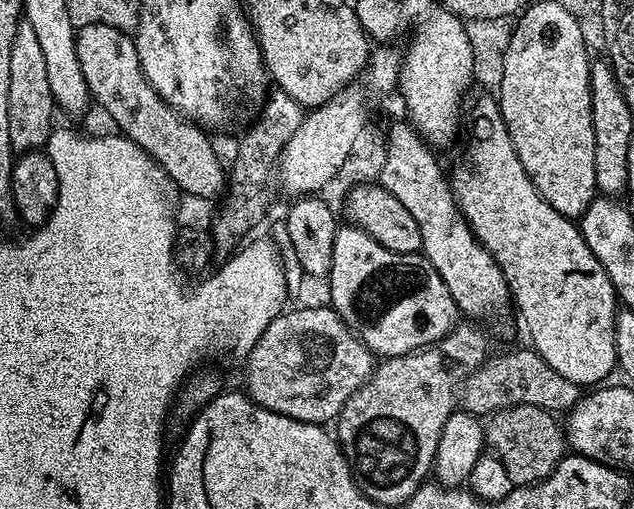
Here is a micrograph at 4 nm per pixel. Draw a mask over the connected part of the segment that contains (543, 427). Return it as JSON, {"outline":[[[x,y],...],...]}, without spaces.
{"outline":[[[510,406],[507,410],[499,410],[485,423],[486,446],[508,468],[508,480],[516,486],[533,486],[535,482],[544,481],[560,464],[560,460],[568,453],[568,439],[564,433],[563,423],[557,422],[551,411],[540,406]]]}

